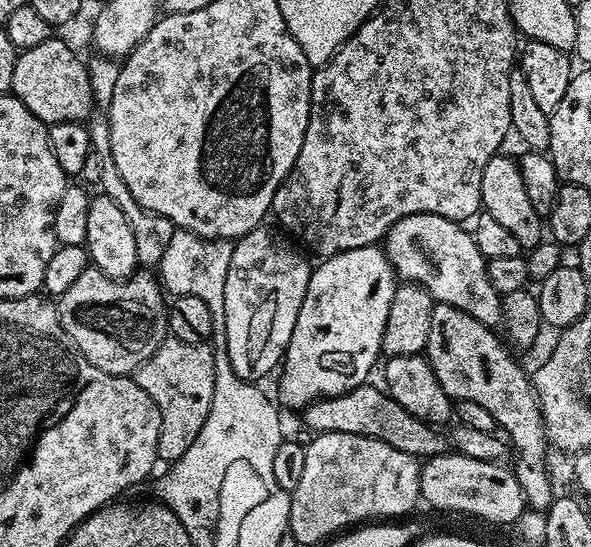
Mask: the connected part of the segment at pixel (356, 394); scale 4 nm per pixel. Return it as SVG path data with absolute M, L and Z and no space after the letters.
M366 382L342 396L328 396L325 400L316 400L310 404L303 412L310 433L359 434L387 442L387 446L395 446L395 450L403 450L403 454L411 454L418 458L440 456L446 451L446 437L444 440L434 425L425 424L419 418L415 418L410 412L403 410L403 406L395 402L395 398L391 398L380 387L372 388L371 385L372 383Z

